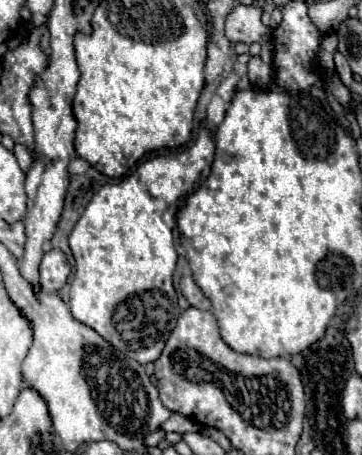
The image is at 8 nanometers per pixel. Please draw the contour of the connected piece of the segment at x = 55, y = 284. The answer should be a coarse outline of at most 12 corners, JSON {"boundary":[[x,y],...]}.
{"boundary":[[61,249],[43,255],[39,281],[45,291],[59,291],[71,267]]}

